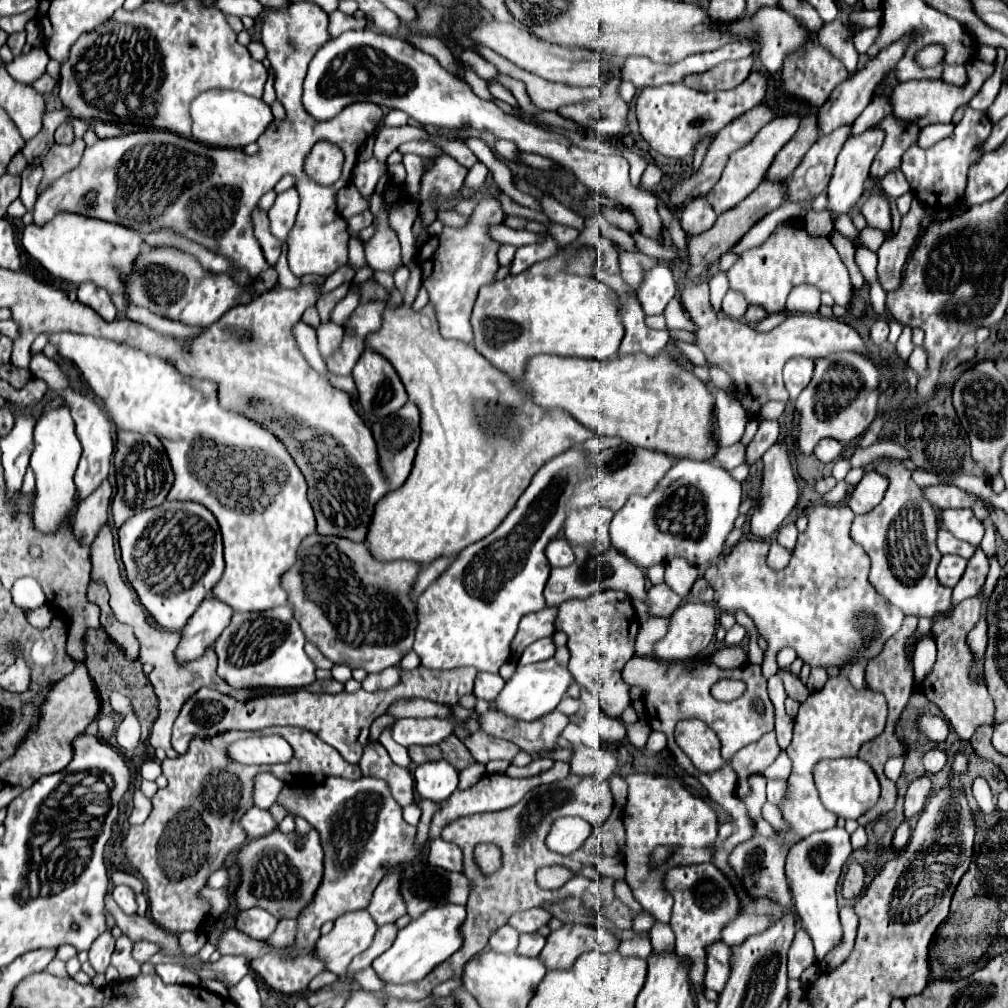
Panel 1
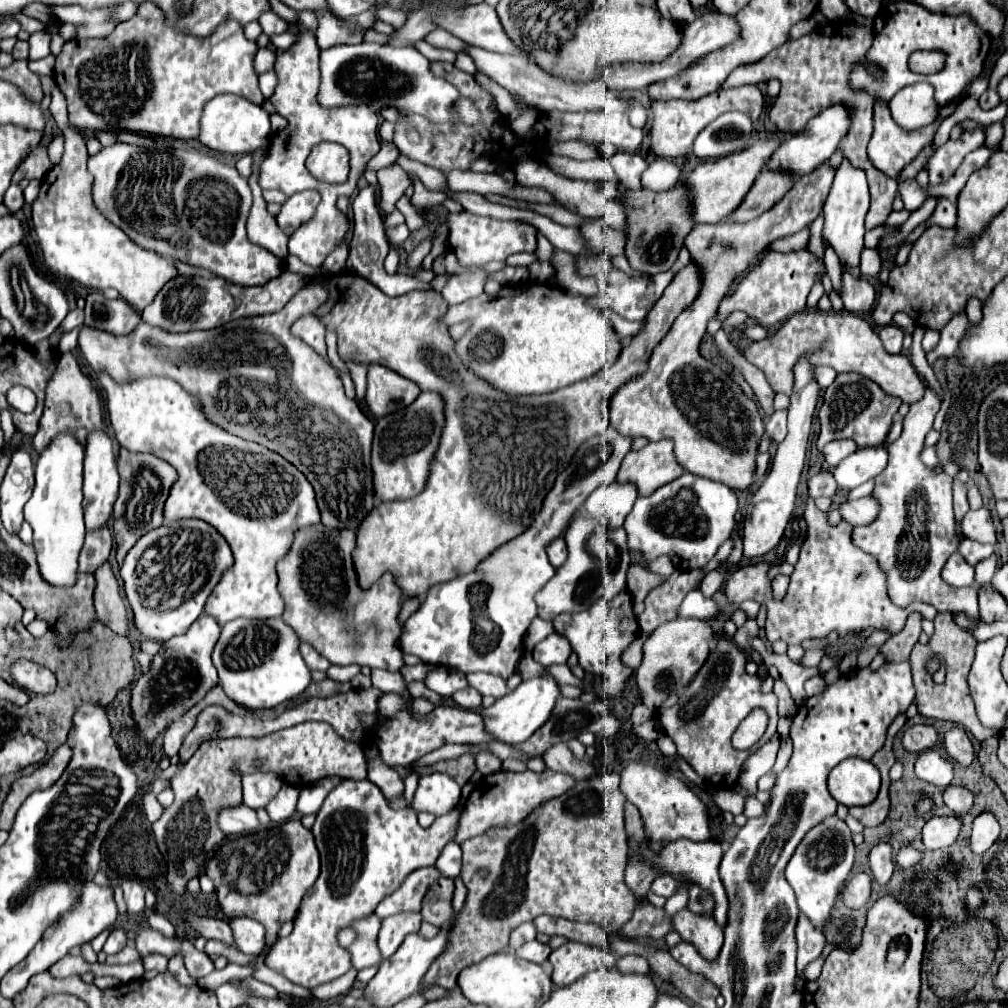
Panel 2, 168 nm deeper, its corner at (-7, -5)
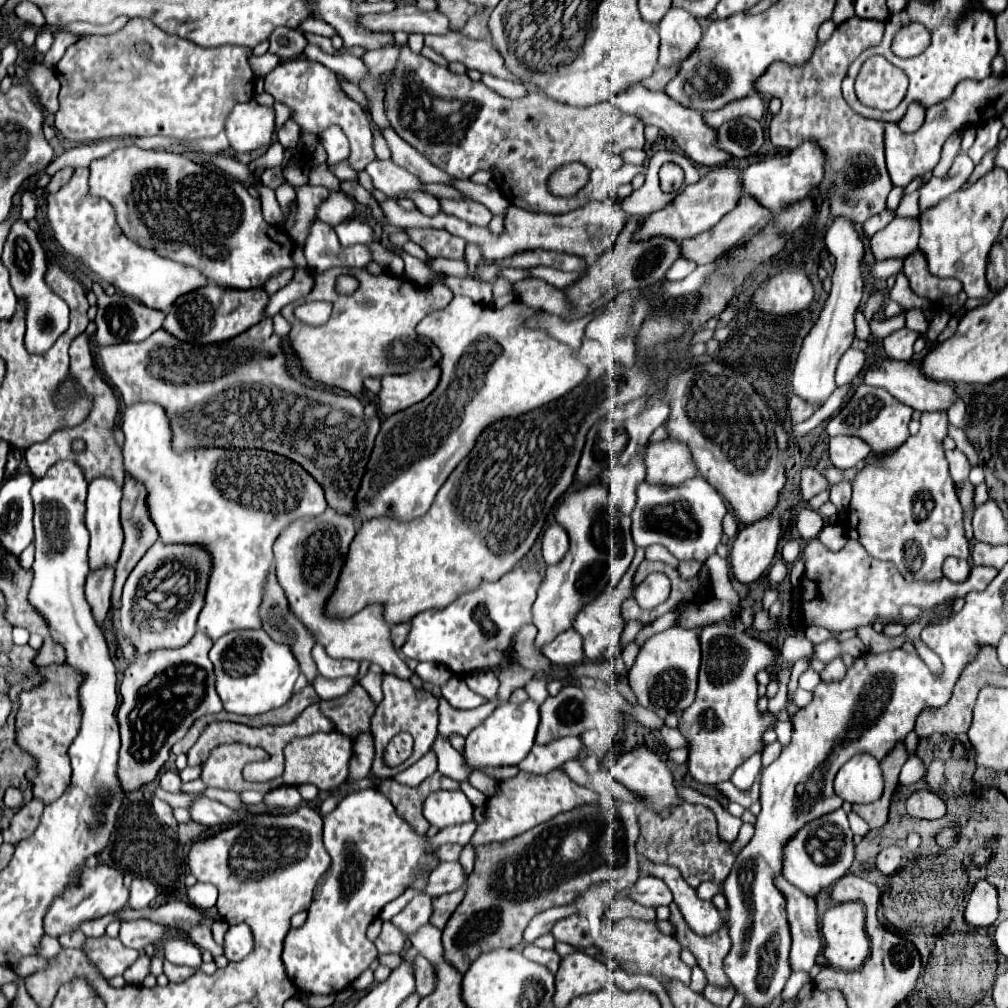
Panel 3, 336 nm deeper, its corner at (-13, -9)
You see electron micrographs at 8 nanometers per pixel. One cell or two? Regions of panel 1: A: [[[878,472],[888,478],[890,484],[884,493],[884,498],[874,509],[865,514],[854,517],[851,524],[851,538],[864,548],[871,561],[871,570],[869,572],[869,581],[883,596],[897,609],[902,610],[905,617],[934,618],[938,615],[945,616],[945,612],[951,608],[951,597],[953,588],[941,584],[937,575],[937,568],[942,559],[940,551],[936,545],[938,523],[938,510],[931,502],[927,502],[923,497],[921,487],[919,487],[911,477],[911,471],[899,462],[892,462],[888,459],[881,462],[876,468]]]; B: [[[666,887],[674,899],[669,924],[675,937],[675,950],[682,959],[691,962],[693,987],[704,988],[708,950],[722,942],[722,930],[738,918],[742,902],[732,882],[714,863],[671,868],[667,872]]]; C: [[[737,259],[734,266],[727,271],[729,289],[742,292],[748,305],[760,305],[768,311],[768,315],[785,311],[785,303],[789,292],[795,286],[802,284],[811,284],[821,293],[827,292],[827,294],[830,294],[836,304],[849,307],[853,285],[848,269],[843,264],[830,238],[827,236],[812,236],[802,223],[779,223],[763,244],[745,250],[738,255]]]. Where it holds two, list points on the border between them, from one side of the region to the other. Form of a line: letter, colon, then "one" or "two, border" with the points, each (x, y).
A: one
B: one
C: one

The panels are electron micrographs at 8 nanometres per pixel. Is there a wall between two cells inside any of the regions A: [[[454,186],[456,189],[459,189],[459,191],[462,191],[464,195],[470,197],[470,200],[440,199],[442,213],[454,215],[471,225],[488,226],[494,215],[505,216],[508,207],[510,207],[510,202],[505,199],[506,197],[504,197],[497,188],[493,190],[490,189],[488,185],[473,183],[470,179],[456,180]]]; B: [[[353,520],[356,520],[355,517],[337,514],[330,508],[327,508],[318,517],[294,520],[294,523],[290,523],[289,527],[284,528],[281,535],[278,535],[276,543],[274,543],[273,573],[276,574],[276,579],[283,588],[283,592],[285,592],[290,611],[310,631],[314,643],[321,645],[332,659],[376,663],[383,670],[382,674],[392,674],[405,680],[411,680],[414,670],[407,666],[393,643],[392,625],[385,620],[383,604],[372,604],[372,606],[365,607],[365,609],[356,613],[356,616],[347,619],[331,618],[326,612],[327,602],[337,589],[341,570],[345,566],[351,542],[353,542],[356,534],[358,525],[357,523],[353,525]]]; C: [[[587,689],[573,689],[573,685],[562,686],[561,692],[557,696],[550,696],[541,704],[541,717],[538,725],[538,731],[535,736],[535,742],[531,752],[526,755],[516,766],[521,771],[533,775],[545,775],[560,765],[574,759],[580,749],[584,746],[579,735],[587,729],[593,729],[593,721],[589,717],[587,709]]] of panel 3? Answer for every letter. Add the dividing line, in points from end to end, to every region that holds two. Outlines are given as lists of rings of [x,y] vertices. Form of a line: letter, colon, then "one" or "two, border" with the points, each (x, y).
A: two, border (470, 200), (473, 199), (482, 203), (493, 215)
B: one
C: two, border (578, 737), (565, 736), (556, 738), (546, 744), (534, 744)

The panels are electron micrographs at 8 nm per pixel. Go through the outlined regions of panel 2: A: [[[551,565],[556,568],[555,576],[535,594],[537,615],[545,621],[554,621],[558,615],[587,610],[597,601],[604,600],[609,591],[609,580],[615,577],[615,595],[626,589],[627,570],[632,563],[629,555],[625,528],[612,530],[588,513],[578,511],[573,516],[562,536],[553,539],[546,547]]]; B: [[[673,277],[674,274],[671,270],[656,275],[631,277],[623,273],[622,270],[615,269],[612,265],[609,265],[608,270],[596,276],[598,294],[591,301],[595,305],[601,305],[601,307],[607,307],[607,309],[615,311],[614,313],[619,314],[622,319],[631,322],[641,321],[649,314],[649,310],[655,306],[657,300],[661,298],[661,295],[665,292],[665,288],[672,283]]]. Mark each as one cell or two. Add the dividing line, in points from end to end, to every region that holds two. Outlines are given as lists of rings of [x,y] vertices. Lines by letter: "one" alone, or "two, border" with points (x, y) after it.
A: two, border (562, 535), (566, 545), (567, 556), (562, 565), (556, 568)
B: one

